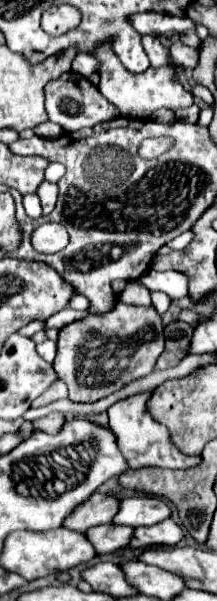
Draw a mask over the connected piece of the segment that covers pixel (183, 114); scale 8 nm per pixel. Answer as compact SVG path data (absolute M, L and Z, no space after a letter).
M193 104L191 108L185 108L185 110L177 110L175 112L175 116L181 120L181 122L197 122L197 118L199 118L200 108L196 104Z

